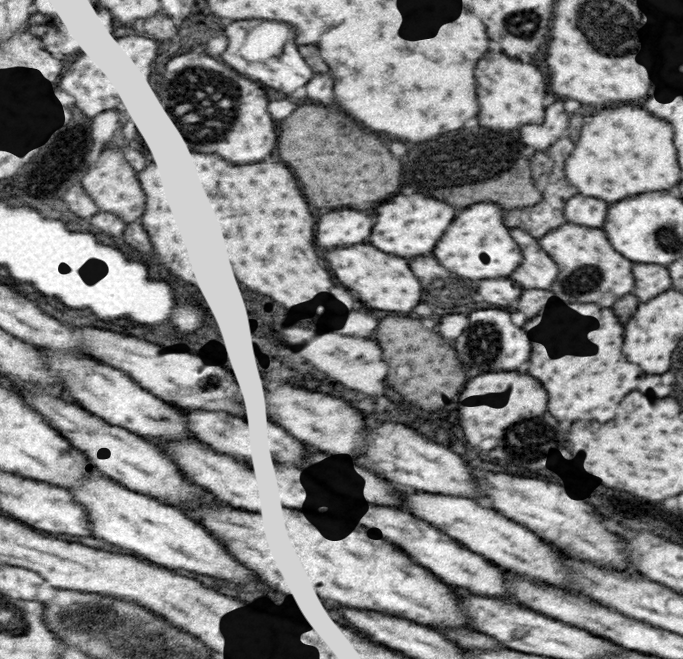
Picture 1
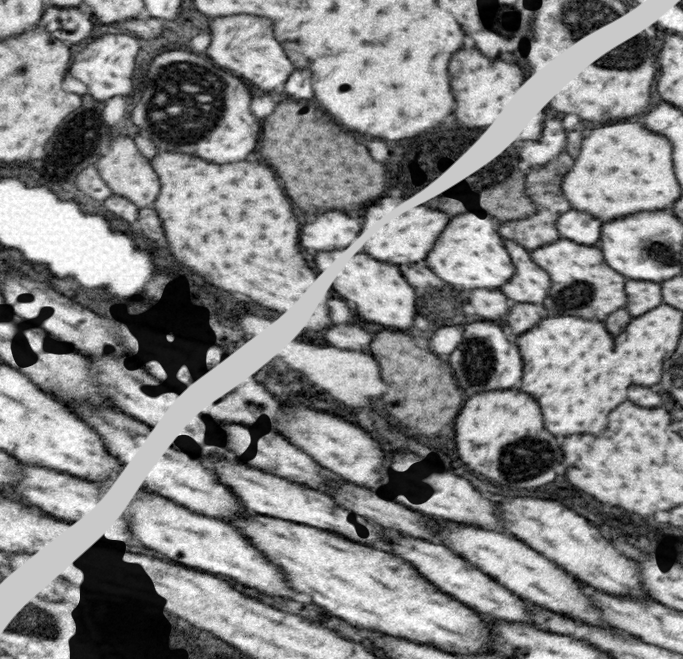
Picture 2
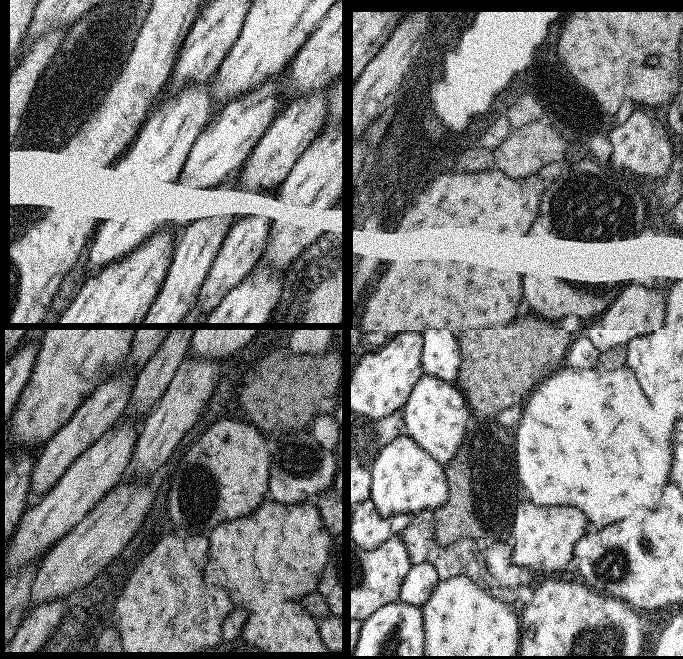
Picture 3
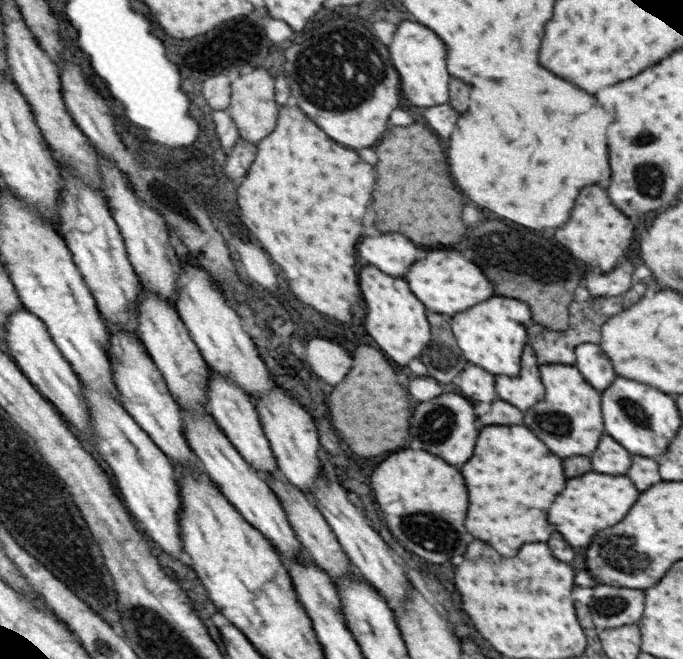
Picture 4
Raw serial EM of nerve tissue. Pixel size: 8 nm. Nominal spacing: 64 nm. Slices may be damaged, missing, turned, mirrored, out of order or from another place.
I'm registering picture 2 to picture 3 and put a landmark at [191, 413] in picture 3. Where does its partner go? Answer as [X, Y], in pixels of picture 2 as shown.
[456, 484]

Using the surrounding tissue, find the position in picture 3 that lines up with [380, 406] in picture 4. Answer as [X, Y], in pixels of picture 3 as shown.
[290, 398]

